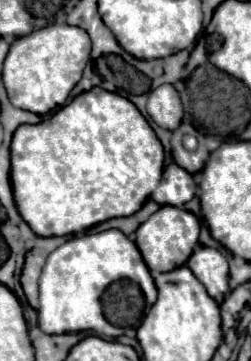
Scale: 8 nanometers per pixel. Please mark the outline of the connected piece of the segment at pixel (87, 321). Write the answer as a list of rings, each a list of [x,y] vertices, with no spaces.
[[[108,229],[100,233],[84,233],[68,239],[46,259],[39,280],[38,323],[44,333],[72,333],[72,331],[96,331],[106,337],[118,337],[114,325],[102,315],[100,297],[104,289],[116,279],[130,279],[140,285],[148,305],[156,301],[154,279],[136,247],[120,229]]]

